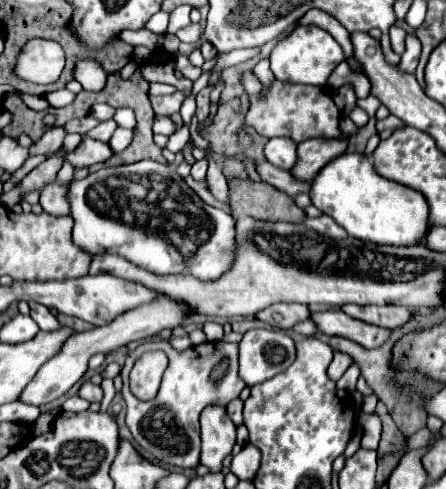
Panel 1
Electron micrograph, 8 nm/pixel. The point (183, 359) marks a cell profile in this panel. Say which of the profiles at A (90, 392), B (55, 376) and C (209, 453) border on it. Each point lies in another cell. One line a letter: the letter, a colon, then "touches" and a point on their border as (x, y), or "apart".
A: apart
B: touches (146, 339)
C: touches (199, 427)

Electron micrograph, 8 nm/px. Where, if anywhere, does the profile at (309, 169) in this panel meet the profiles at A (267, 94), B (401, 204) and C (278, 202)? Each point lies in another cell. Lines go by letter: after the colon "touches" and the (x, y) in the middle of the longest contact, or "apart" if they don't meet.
A: touches (322, 137)
B: touches (327, 163)
C: apart

